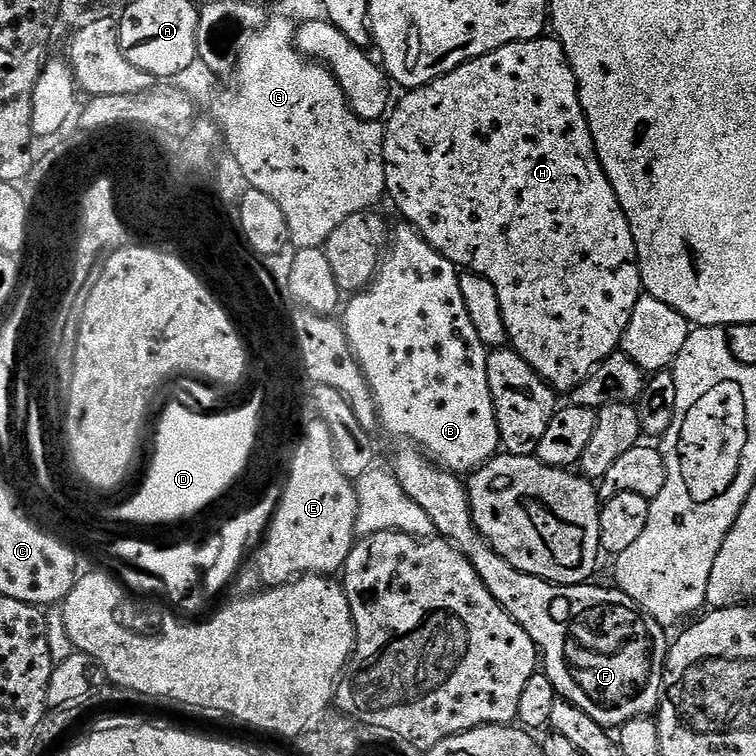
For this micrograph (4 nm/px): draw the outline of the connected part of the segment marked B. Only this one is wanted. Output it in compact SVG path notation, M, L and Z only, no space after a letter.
M400 222L400 225L393 227L390 232L390 243L383 253L380 268L376 271L376 277L372 283L362 292L357 292L351 297L352 300L343 305L342 323L344 333L350 342L352 352L356 355L356 360L360 364L360 369L364 371L366 382L374 394L376 409L380 415L380 428L388 431L392 436L401 436L404 440L413 440L417 449L423 450L441 468L448 469L449 472L457 474L471 474L484 464L487 464L493 456L501 451L500 431L498 430L498 418L494 410L494 402L490 394L490 382L488 381L488 357L489 349L484 347L482 338L478 338L478 333L474 330L474 322L470 322L470 314L466 314L466 302L462 302L462 290L460 289L461 273L456 265L438 254L422 238L422 234L407 222Z

